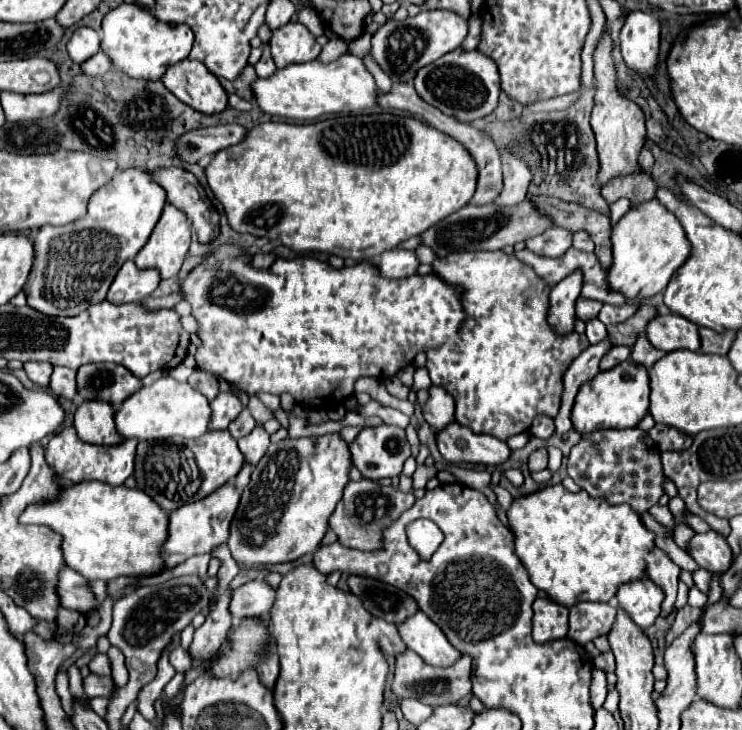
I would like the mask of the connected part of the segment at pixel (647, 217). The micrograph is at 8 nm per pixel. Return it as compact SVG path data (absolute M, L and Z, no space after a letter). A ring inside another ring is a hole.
M658 200L646 202L636 210L630 210L612 228L612 264L606 270L608 288L620 292L626 300L650 298L662 292L672 274L686 262L690 254L690 242L678 222L678 218L660 206Z

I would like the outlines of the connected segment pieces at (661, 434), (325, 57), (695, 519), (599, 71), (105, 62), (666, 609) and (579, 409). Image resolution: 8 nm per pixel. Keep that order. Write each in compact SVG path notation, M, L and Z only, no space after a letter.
M656 424L654 428L648 430L648 434L652 436L652 440L656 440L656 446L660 450L686 450L692 444L692 436L668 424Z
M341 39L330 40L318 56L321 62L328 63L337 60L340 56L349 52L349 45Z
M688 510L684 512L684 522L686 522L686 526L690 526L694 532L708 532L708 530L710 530L708 524L706 524L700 516L694 516L694 514L690 514Z
M602 36L596 52L594 52L594 74L598 80L598 90L594 98L590 126L596 136L596 152L598 152L598 184L600 188L618 176L628 176L638 166L638 154L646 140L646 126L644 126L644 112L620 90L616 82L616 68L612 60L612 40L610 36Z
M98 52L96 56L92 56L90 60L86 60L82 64L82 72L90 74L90 76L102 76L102 74L110 72L112 68L114 68L114 64L112 64L112 60L104 52Z
M652 548L652 552L648 554L648 576L662 586L664 590L664 602L662 602L662 614L660 616L668 616L674 610L674 602L676 602L676 586L678 586L678 572L680 568L658 548Z
M634 360L620 362L618 366L598 372L596 378L586 382L574 400L572 408L572 424L580 434L590 434L604 428L634 428L646 416L650 406L650 386L648 386L648 372L642 364Z

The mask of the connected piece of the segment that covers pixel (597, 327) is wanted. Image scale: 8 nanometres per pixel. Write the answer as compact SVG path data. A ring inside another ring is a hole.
M598 318L590 320L590 322L586 324L586 338L590 340L590 344L602 342L602 340L606 338L606 326L604 326Z

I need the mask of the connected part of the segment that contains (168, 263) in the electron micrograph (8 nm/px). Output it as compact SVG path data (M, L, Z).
M166 204L150 240L134 258L136 266L156 268L162 280L176 276L190 248L190 236L192 232L186 214L172 204Z

